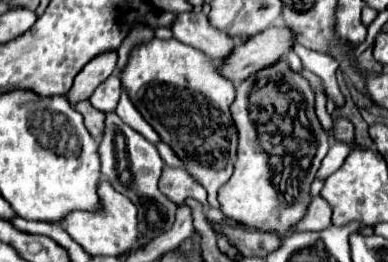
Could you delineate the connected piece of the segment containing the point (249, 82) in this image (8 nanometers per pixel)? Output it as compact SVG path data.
M287 59L275 63L275 67L265 67L263 71L251 75L237 85L235 103L231 103L231 119L237 129L237 161L231 179L221 187L221 211L245 225L253 225L259 229L277 229L279 235L291 233L291 225L295 225L311 197L309 187L315 179L315 171L319 169L321 159L329 151L329 137L321 129L315 115L315 93L309 81L287 67Z

